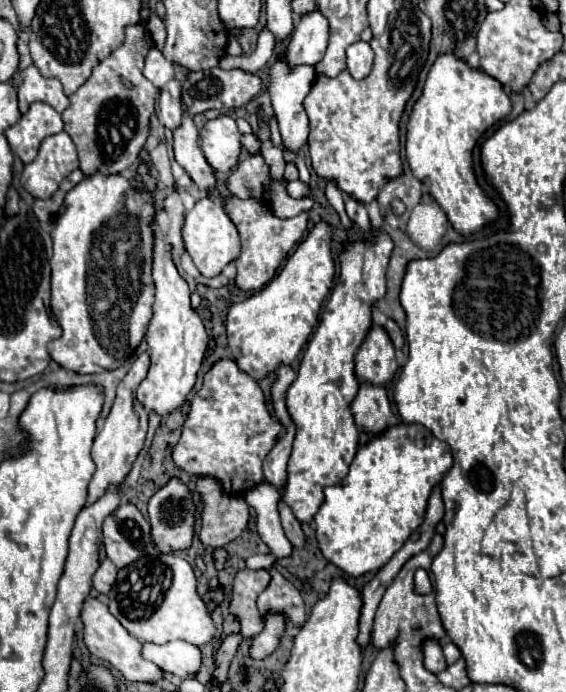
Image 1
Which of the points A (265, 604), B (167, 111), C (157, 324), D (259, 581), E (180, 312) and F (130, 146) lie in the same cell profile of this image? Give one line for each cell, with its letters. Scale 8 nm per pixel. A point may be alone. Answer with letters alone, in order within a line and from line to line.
A
B
C E
D
F

